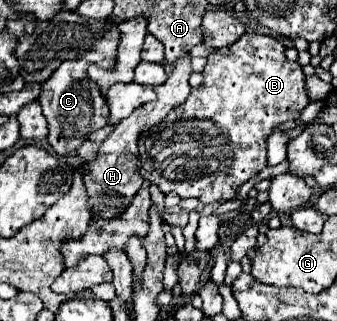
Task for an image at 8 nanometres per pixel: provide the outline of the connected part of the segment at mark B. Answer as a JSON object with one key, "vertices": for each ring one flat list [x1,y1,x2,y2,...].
{"vertices":[[245,32,237,42,215,48,207,56,203,78,203,84,197,90,191,90,187,102,173,108,163,122,141,136,139,152,141,176,151,184,157,184,161,192,175,192,181,198,195,196,203,204,209,204,213,200,235,198,237,186,265,168,267,136,277,124,299,118,301,110,311,102,311,98,305,88,301,64,285,58,285,46,277,38,255,32]]}

